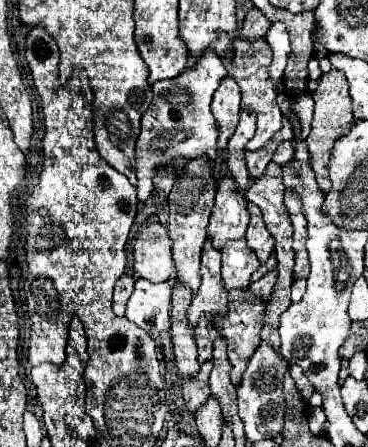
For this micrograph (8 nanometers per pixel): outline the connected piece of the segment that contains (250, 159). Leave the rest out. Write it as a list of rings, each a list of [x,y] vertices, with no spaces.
[[[287,117],[283,119],[283,129],[279,133],[275,133],[261,149],[247,151],[247,169],[249,169],[251,179],[257,179],[265,171],[265,167],[271,163],[271,157],[273,157],[277,145],[285,139],[293,139],[293,129],[291,129],[291,123],[287,121]]]

